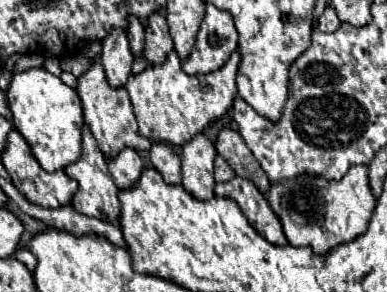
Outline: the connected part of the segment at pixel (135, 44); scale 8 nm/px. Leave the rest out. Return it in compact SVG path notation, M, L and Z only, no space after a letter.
M136 17L128 19L128 41L130 41L130 51L134 57L144 55L144 27Z

